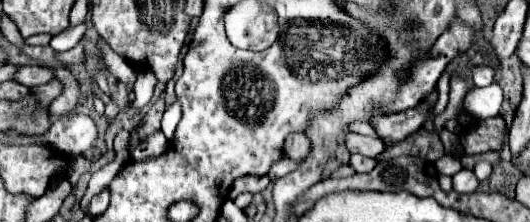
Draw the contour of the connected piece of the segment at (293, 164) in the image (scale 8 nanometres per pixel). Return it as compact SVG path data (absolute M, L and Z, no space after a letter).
M281 158L281 160L277 160L277 162L271 166L271 170L267 172L267 176L269 176L271 180L275 180L275 178L281 178L281 176L289 174L289 172L291 172L291 170L295 170L297 166L299 166L299 162L297 162L297 160Z

